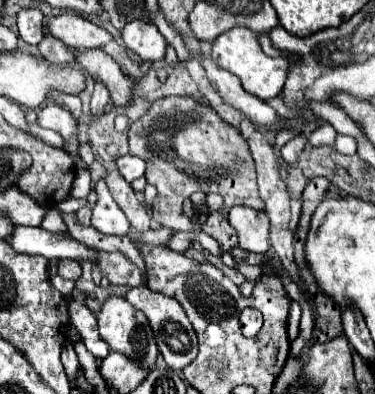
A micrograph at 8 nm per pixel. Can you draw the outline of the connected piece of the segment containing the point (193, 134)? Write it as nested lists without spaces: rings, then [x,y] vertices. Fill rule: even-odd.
[[[164,97],[164,99],[158,99],[150,105],[146,115],[142,115],[138,121],[134,121],[130,125],[128,143],[130,143],[130,153],[136,155],[136,157],[142,157],[146,161],[146,179],[158,191],[154,201],[152,201],[152,217],[162,227],[168,227],[172,231],[184,231],[184,221],[188,221],[190,217],[184,213],[182,205],[184,205],[184,197],[188,201],[194,191],[220,193],[224,197],[224,207],[206,217],[206,223],[202,225],[202,231],[218,241],[222,253],[228,253],[234,247],[238,247],[238,233],[228,223],[228,211],[234,205],[244,205],[244,207],[256,209],[256,211],[264,211],[264,201],[258,195],[254,163],[240,163],[248,157],[246,139],[242,137],[242,133],[238,129],[224,123],[212,107],[204,107],[202,103],[194,101],[192,97]]]

